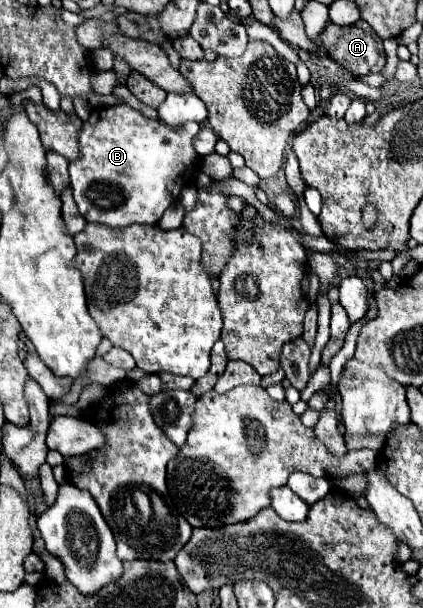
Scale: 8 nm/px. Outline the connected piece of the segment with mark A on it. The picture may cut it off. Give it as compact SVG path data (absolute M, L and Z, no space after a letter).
M365 20L353 26L329 24L321 32L321 46L339 66L351 70L353 76L375 74L385 66L383 40Z

